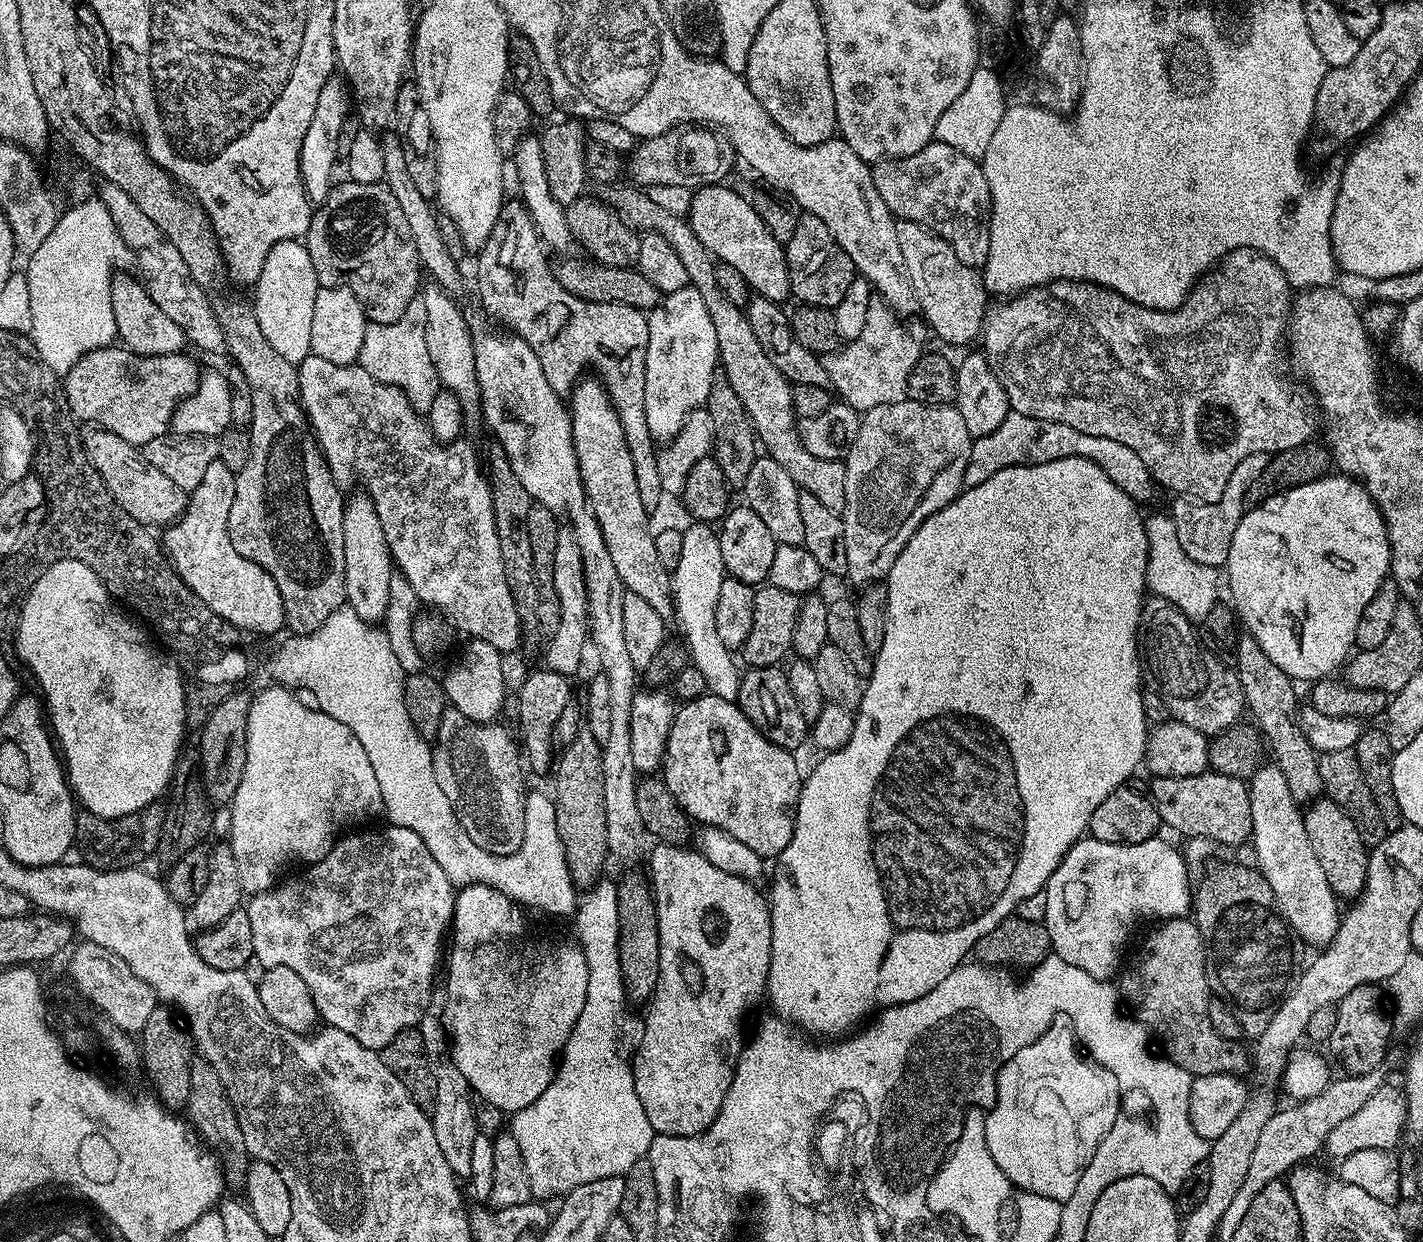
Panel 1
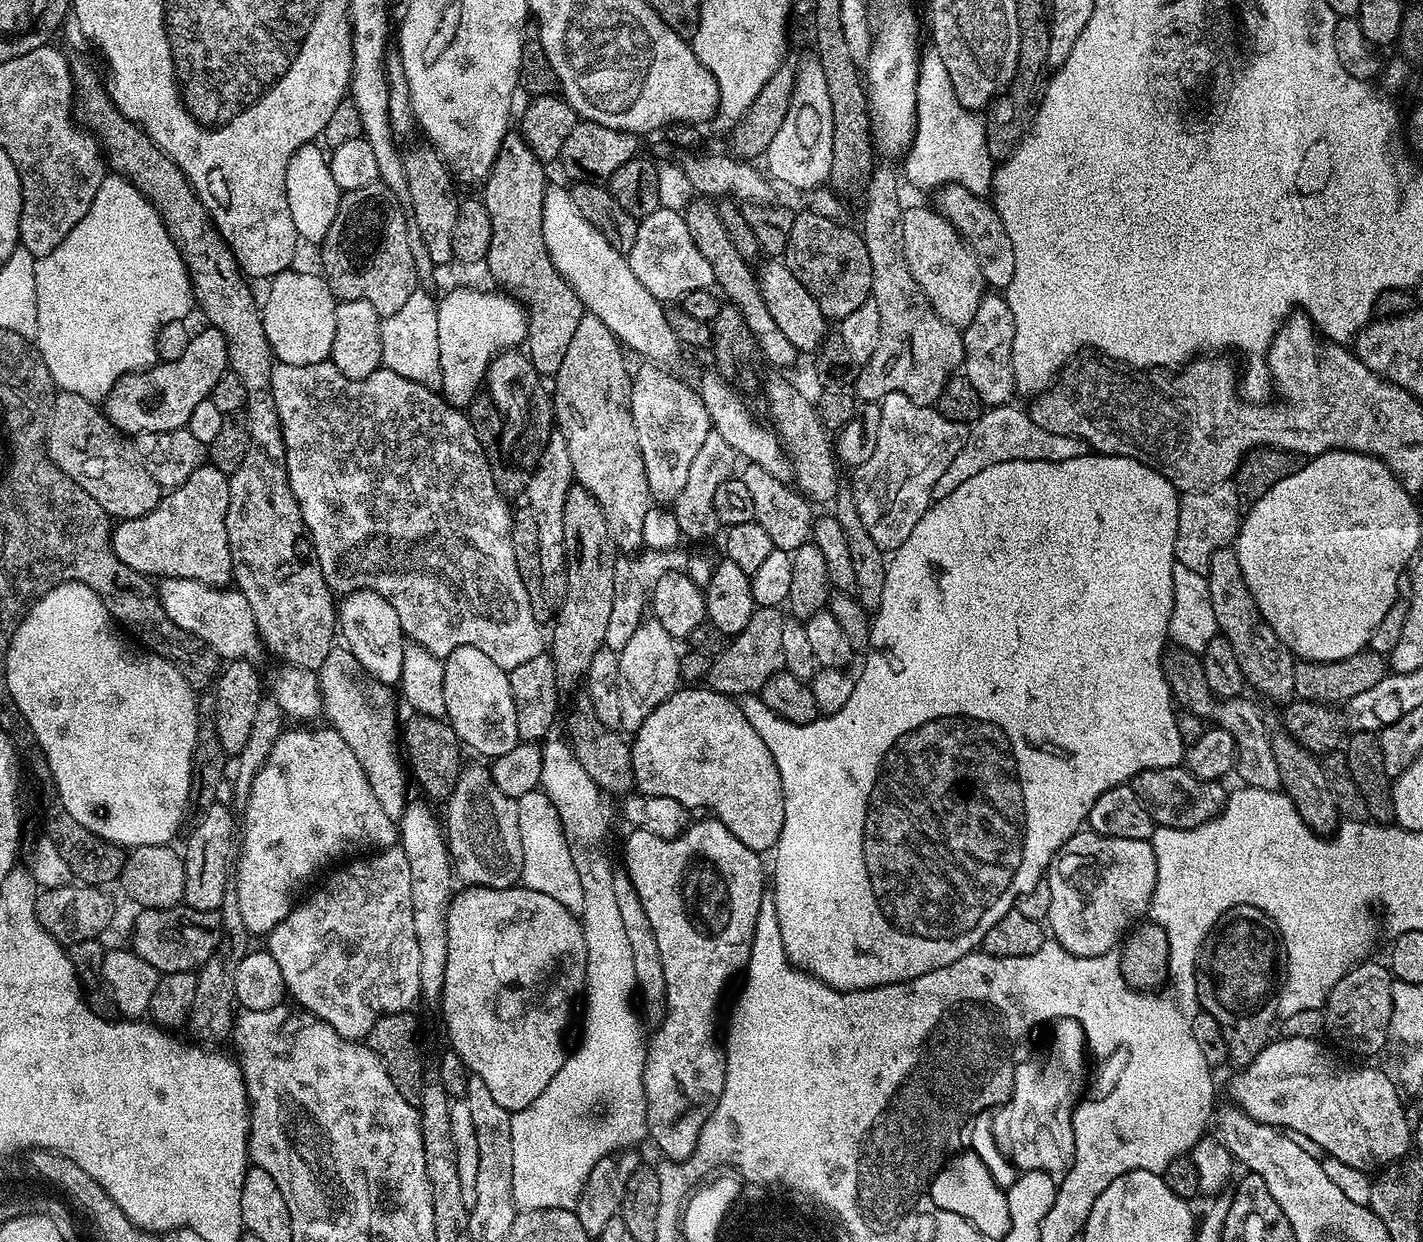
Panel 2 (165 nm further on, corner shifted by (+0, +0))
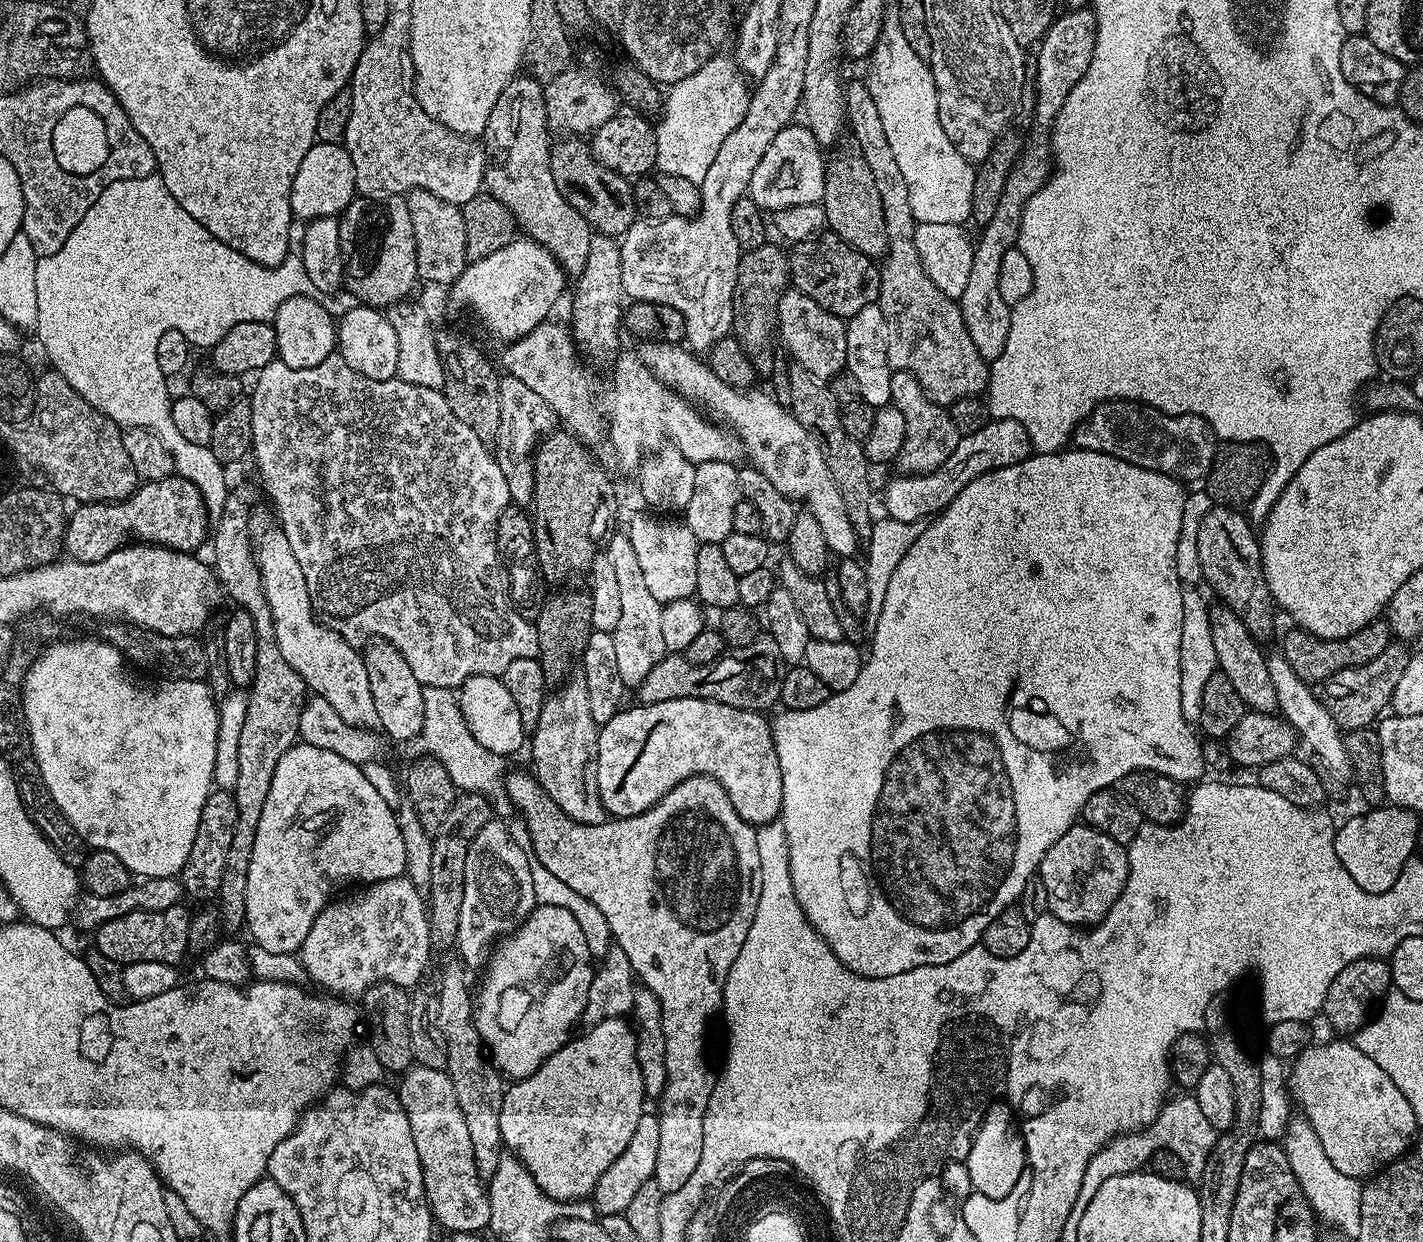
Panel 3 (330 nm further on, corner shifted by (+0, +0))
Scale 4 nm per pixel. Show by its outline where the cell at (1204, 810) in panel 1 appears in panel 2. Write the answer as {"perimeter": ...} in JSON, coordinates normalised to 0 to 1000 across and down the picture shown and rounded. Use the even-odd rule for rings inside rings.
{"perimeter":[[[809,618],[803,620],[794,629],[797,639],[807,651],[808,659],[817,667],[838,667],[855,659],[863,644],[861,632],[857,628],[843,628],[834,618]]]}

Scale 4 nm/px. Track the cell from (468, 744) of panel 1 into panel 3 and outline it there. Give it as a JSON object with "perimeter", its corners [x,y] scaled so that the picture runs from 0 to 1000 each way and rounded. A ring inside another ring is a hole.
{"perimeter":[[[353,659],[342,661],[332,674],[327,688],[327,717],[319,759],[327,780],[339,780],[347,761],[362,750],[377,729],[372,687],[361,678]]]}

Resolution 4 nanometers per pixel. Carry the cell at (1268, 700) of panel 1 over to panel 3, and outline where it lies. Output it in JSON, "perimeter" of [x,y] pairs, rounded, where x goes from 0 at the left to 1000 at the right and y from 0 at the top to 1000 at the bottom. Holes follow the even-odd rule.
{"perimeter":[[[852,407],[842,424],[842,452],[845,452],[845,469],[855,476],[855,483],[866,492],[880,512],[888,517],[894,509],[895,484],[887,459],[884,428],[879,424],[874,411]]]}

